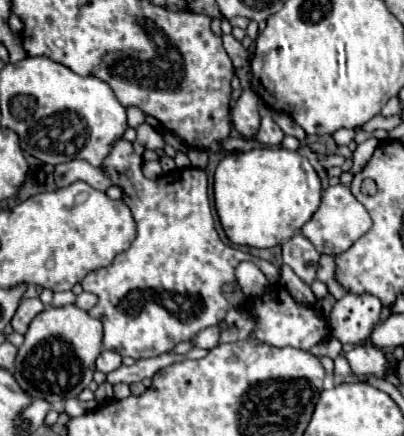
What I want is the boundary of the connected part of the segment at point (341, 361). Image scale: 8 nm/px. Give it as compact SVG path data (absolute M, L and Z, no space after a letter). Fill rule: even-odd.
M338 355L334 359L334 375L332 375L332 381L334 385L342 385L346 381L360 381L360 377L352 371L348 359L344 355Z

